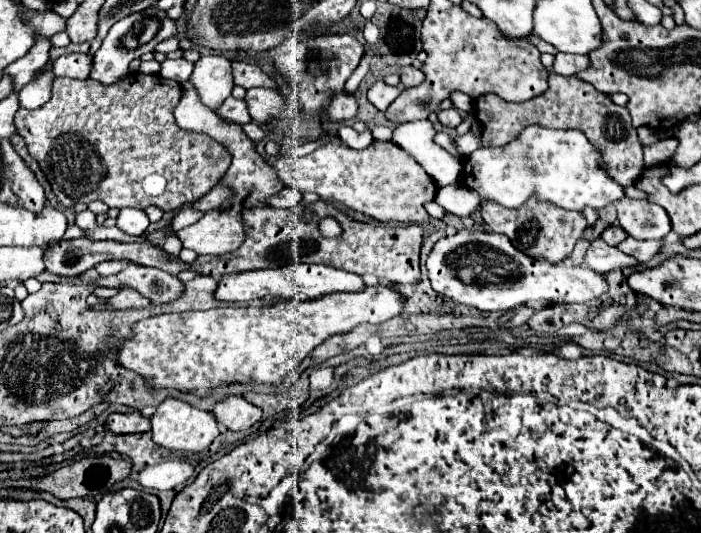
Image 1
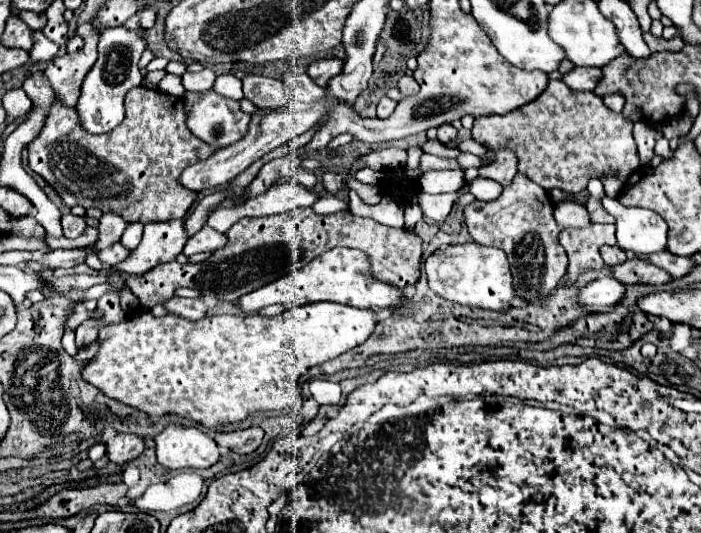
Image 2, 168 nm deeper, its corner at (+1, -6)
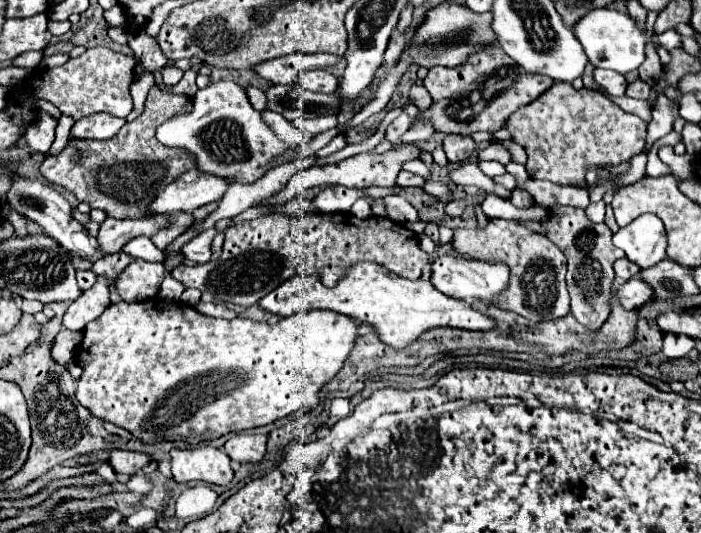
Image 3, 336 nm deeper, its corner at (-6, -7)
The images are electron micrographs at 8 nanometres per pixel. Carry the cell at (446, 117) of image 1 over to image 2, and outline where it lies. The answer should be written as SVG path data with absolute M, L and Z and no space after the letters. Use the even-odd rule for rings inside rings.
M443 125L437 129L437 141L443 145L447 145L449 141L455 141L455 137L457 137L457 129L453 125Z

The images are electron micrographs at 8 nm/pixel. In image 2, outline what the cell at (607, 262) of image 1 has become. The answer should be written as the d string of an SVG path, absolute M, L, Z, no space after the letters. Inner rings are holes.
M633 257L627 259L623 265L617 267L607 267L613 271L613 275L625 283L625 285L663 285L671 281L671 275L667 271L663 271L661 267L655 267L653 263L649 263L647 259L641 257Z

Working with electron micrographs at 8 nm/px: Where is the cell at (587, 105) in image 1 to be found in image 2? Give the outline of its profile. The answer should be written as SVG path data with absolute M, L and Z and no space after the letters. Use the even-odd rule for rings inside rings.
M549 79L547 89L535 101L507 115L475 119L473 139L493 151L513 149L519 159L519 173L543 189L559 187L567 193L579 193L591 177L599 179L605 171L619 171L619 179L627 181L639 169L631 131L633 123L605 107L599 95L573 91L563 81Z

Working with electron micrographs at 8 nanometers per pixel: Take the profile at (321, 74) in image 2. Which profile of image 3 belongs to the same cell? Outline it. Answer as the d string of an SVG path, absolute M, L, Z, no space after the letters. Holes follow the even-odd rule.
M316 68L316 70L308 70L300 76L300 84L310 90L310 92L324 92L324 94L332 94L338 86L338 78L334 74L330 74L328 70Z

